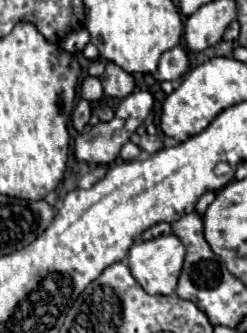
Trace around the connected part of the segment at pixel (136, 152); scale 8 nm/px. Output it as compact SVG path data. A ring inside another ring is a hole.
M126 142L124 146L122 146L122 150L120 150L120 158L122 160L136 160L136 158L140 158L140 148L134 144L134 142Z

